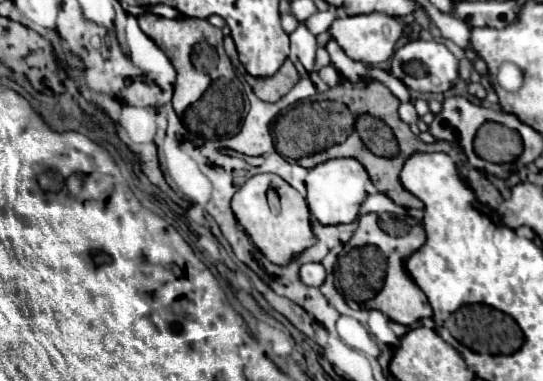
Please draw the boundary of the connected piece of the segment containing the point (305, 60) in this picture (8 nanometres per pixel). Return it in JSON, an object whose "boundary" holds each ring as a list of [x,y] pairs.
{"boundary":[[[299,23],[299,27],[289,35],[289,39],[291,39],[291,53],[311,73],[315,67],[315,49],[317,49],[315,35],[305,27],[305,23]]]}

